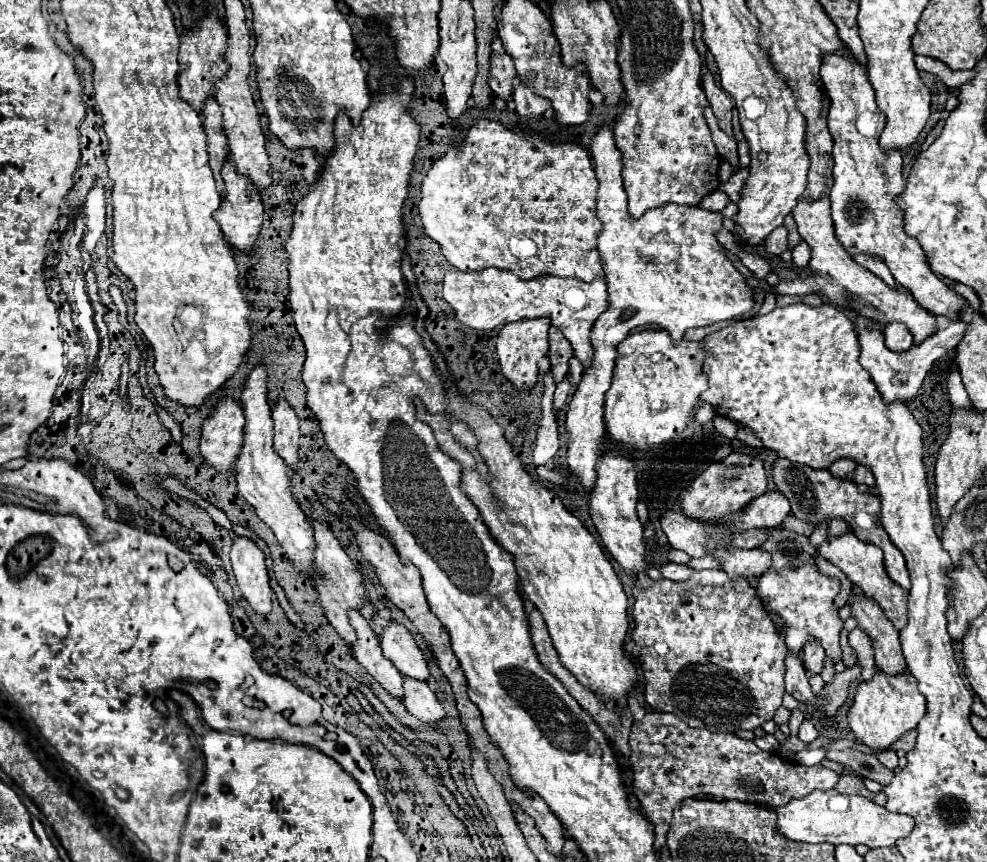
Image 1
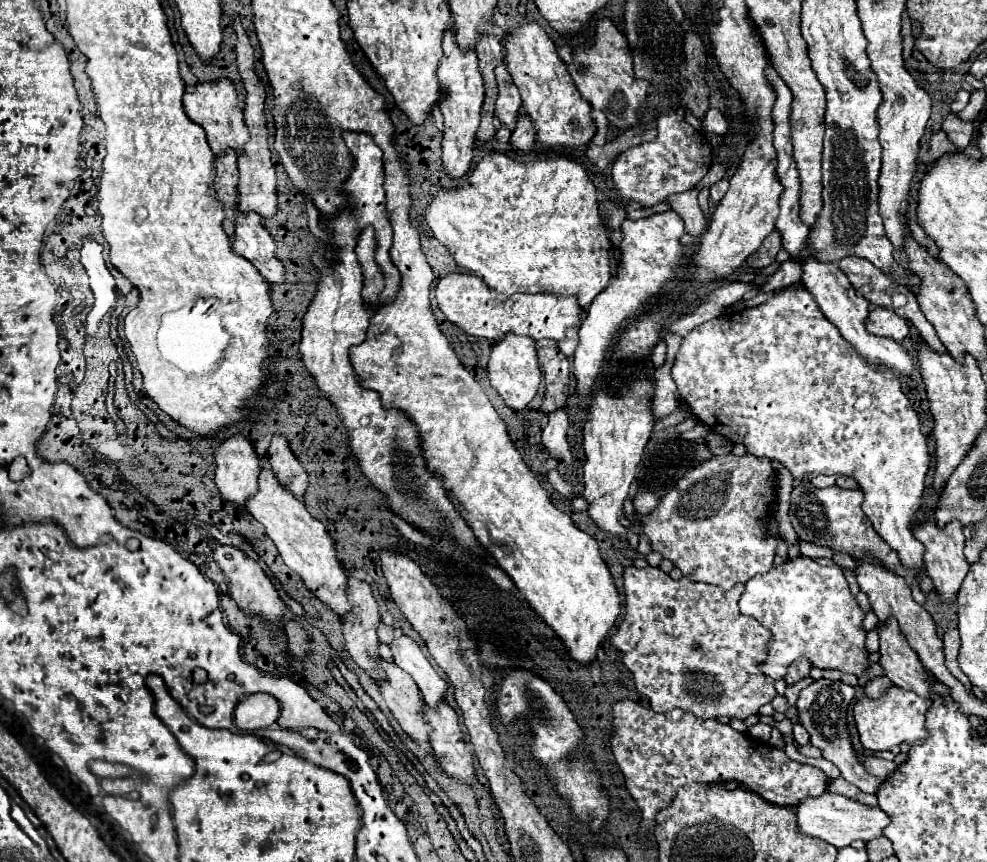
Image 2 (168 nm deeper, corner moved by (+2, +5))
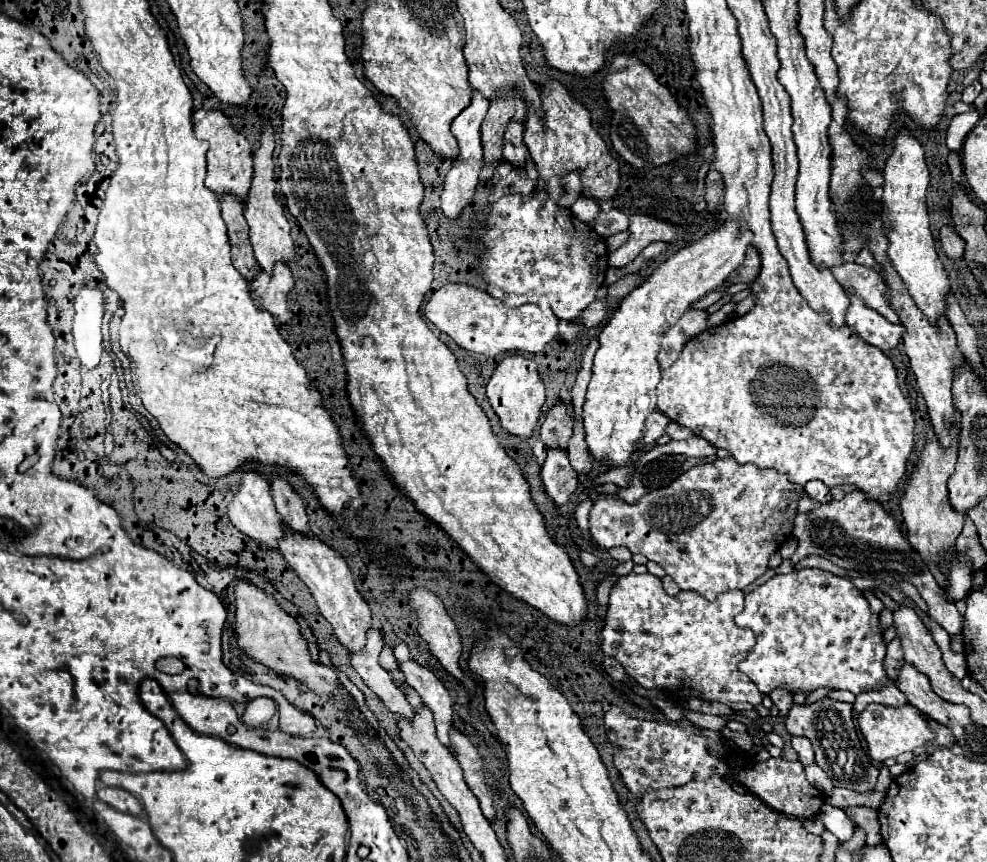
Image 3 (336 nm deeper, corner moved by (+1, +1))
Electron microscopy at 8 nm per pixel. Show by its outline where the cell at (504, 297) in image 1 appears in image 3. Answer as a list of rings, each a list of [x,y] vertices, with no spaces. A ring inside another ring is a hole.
[[[445,284],[435,290],[425,304],[425,316],[441,332],[449,334],[461,348],[485,356],[499,356],[503,352],[541,352],[559,334],[559,318],[551,308],[541,310],[535,304],[507,308],[501,300],[489,296],[469,284]]]

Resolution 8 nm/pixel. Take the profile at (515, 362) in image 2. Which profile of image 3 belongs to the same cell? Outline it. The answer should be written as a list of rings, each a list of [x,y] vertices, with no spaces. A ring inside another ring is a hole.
[[[507,354],[495,368],[491,380],[487,382],[487,398],[491,408],[501,420],[501,426],[521,438],[531,436],[533,428],[537,426],[541,406],[545,402],[545,384],[537,372],[537,366],[531,358],[521,354]]]

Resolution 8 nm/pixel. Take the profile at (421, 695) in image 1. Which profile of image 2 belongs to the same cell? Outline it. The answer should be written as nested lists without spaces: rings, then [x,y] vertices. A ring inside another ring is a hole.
[[[440,702],[438,708],[424,704],[424,716],[432,726],[430,744],[444,772],[460,784],[476,784],[478,778],[474,772],[472,754],[466,750],[456,712],[446,702]]]

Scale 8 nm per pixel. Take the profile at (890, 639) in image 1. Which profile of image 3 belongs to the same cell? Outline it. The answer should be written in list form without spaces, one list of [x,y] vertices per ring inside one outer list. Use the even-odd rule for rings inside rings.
[[[903,662],[897,668],[897,688],[907,696],[907,702],[917,706],[925,716],[937,720],[945,726],[967,726],[971,722],[969,708],[961,704],[951,704],[939,698],[925,674],[921,674],[911,662]]]

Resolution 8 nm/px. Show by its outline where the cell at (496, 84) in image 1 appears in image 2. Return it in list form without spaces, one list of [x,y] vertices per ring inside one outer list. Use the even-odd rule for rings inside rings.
[[[500,64],[496,68],[496,80],[498,80],[498,100],[496,100],[496,118],[510,130],[514,132],[516,120],[518,120],[518,110],[520,110],[520,92],[516,84],[512,82],[506,64]]]

